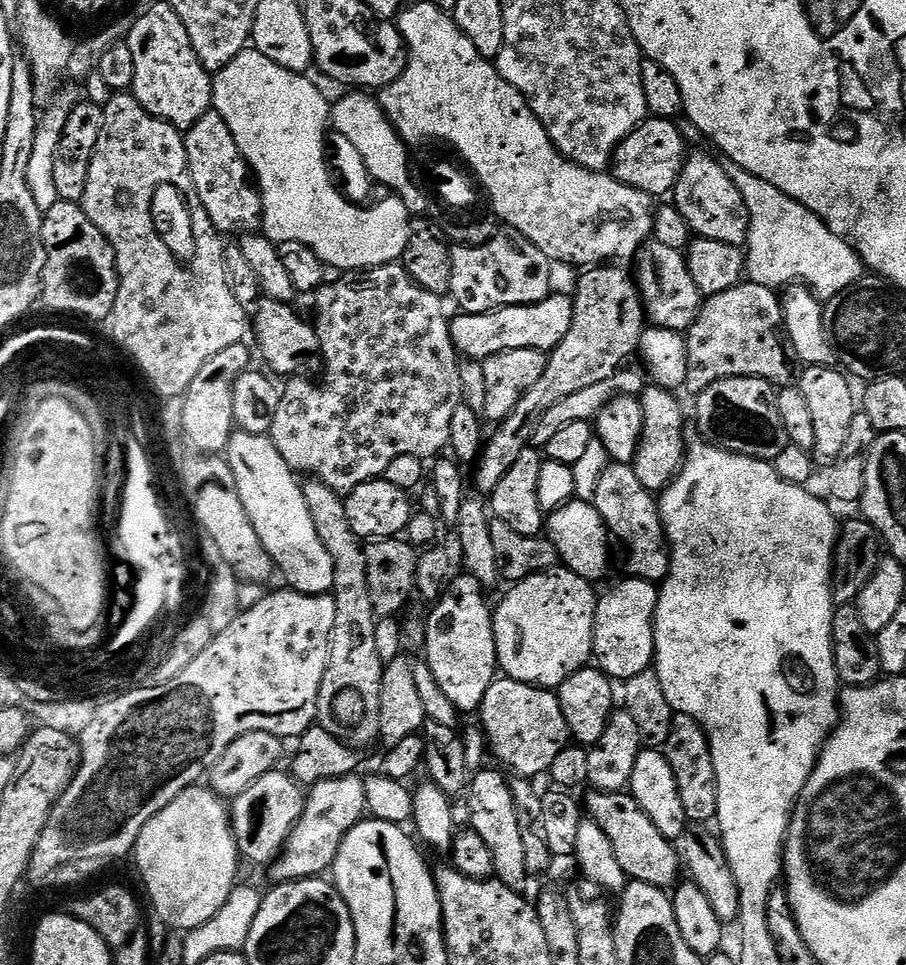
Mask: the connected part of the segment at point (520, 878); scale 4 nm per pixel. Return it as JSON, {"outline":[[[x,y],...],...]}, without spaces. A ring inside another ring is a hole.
{"outline":[[[485,766],[471,777],[466,789],[472,815],[470,826],[486,841],[486,846],[490,846],[494,873],[498,879],[511,888],[524,890],[530,879],[526,849],[522,842],[522,830],[518,826],[518,814],[514,814],[514,794],[510,794],[509,777],[503,771],[500,772]]]}

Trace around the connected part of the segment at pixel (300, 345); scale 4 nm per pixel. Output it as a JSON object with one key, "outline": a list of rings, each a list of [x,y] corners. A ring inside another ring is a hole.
{"outline":[[[264,298],[256,305],[250,320],[250,328],[254,336],[256,332],[255,351],[259,359],[261,356],[268,363],[267,371],[277,377],[291,378],[297,374],[312,374],[312,371],[315,368],[317,371],[322,364],[320,343],[315,327],[309,321],[307,324],[294,309],[292,304]]]}

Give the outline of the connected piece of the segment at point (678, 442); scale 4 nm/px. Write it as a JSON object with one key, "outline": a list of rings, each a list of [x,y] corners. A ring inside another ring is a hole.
{"outline":[[[649,383],[638,397],[642,406],[642,436],[631,465],[634,474],[638,474],[638,482],[642,482],[642,486],[654,494],[663,492],[684,464],[684,408],[676,396],[679,395],[671,388],[659,388],[657,384]]]}

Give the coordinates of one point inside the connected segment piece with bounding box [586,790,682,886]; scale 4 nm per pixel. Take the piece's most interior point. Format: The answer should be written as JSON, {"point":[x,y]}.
{"point":[645,854]}

